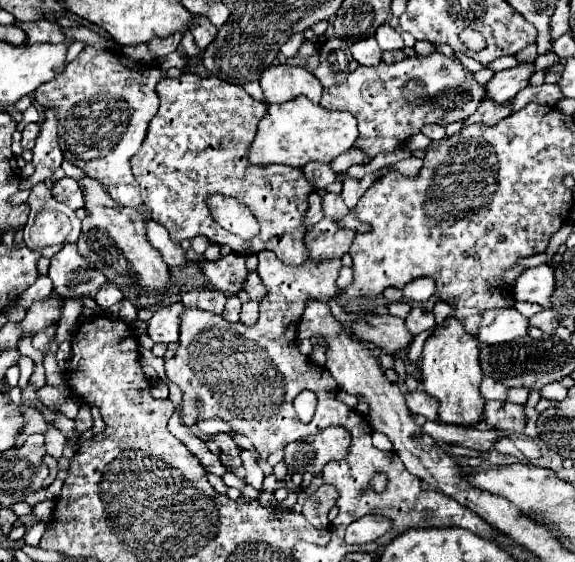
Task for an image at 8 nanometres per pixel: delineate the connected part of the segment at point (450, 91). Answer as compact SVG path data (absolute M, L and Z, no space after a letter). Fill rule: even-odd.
M432 53L428 57L406 57L404 61L386 65L380 61L380 65L372 67L358 67L342 85L334 85L330 89L324 89L320 105L330 109L330 111L348 111L358 119L358 139L354 143L356 149L364 151L370 159L376 157L378 153L390 153L398 147L402 147L412 135L416 135L424 125L428 123L438 123L442 127L454 123L454 121L464 121L468 115L476 111L480 105L484 85L478 85L474 81L474 75L462 67L458 59L448 59L440 53Z

